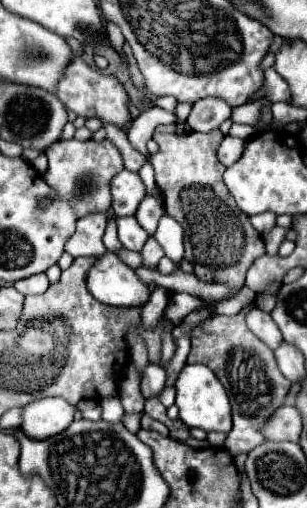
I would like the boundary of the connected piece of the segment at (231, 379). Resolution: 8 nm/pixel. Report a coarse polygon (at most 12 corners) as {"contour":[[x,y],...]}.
{"contour":[[245,315],[193,329],[187,363],[229,393],[233,457],[267,441],[261,427],[291,383]]}

